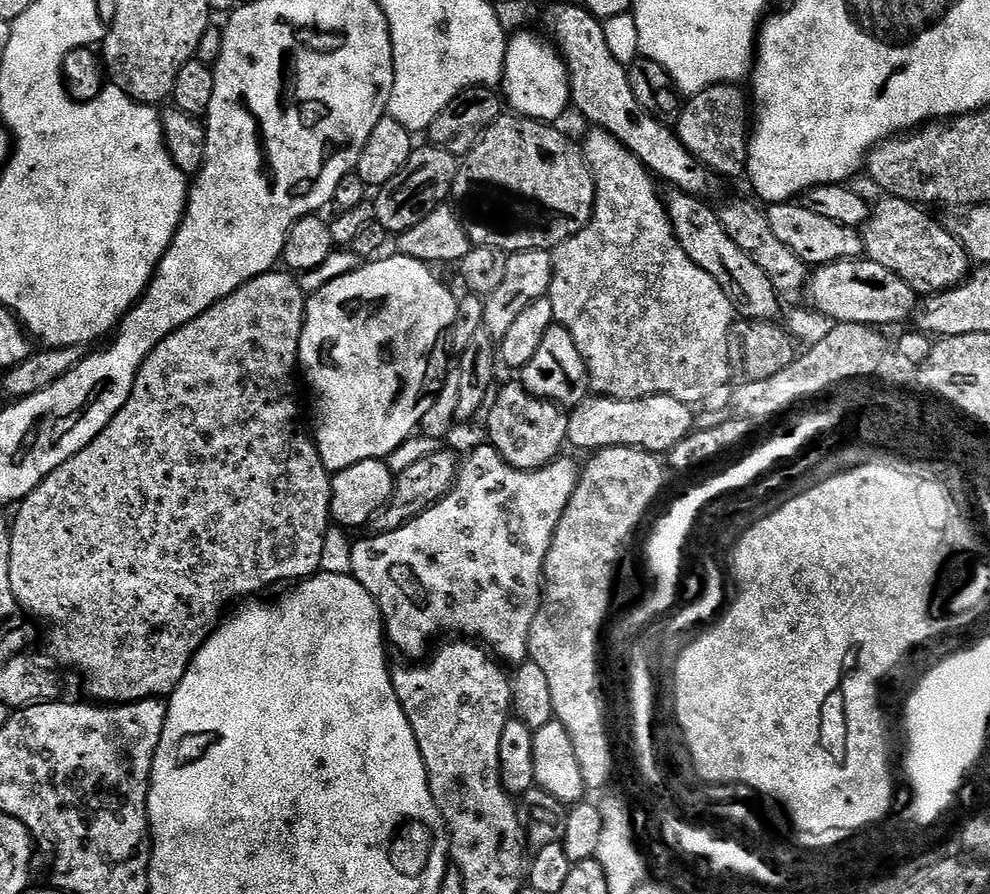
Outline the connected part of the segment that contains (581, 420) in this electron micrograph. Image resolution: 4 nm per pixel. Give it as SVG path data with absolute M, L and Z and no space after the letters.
M589 394L577 408L568 412L568 444L581 448L584 454L600 451L602 448L641 448L643 452L667 454L678 442L682 442L694 431L694 408L673 396L647 396L637 400L615 400L609 396Z

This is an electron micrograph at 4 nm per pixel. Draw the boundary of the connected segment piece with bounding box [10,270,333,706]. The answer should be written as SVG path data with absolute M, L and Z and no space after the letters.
M273 270L273 271L271 271L271 272L267 272L267 273L266 273L266 274L262 274L262 275L261 275L261 276L259 276L259 277L258 277L258 278L254 278L254 279L253 279L253 280L251 280L251 281L250 281L250 282L246 282L246 283L245 283L245 284L243 284L243 285L242 285L242 286L238 286L238 290L234 290L234 294L230 294L230 295L229 295L229 296L227 296L227 297L226 297L226 298L222 298L222 299L221 299L221 300L220 300L220 301L219 301L219 302L217 302L217 303L216 303L216 304L215 304L215 305L214 305L214 306L210 306L210 310L206 310L206 311L205 311L205 312L203 312L203 313L202 313L202 314L198 314L198 318L194 318L194 319L193 319L193 320L191 320L191 321L190 321L190 322L186 322L186 326L182 326L182 327L181 327L181 328L179 328L179 329L178 329L178 330L174 330L174 331L173 331L173 332L172 332L172 333L171 333L171 334L170 334L170 335L169 335L169 336L168 336L168 337L166 337L166 338L165 338L165 340L163 340L163 341L162 341L162 342L158 342L158 346L154 346L154 350L153 350L153 351L152 351L152 353L150 353L150 355L148 355L148 357L146 357L146 358L145 358L145 359L144 359L144 361L143 361L143 362L142 362L142 366L141 366L141 367L140 367L140 369L139 369L139 370L138 370L138 374L137 374L137 375L136 375L136 381L135 381L135 382L134 382L134 386L133 386L133 387L132 387L132 393L131 393L131 394L130 394L130 398L129 398L129 399L128 399L128 401L127 401L127 402L126 402L126 406L122 406L122 410L118 410L118 414L117 414L117 415L116 415L116 417L115 417L115 418L113 418L113 419L112 419L112 421L110 421L110 422L109 422L109 423L108 423L108 425L106 425L106 426L105 426L105 428L104 428L104 429L103 429L103 430L102 430L102 434L98 434L98 438L94 438L94 439L93 439L93 440L92 440L92 441L91 441L91 442L89 442L89 444L87 444L87 446L85 446L85 448L84 448L84 449L83 449L83 450L82 450L82 451L80 451L80 452L79 452L79 453L78 453L78 454L74 454L74 458L70 458L70 459L69 459L69 460L67 460L67 461L66 461L66 463L65 463L65 464L63 464L63 465L62 465L62 466L58 466L58 470L54 470L54 471L53 471L53 472L52 472L52 473L50 473L50 474L49 474L49 476L48 476L48 477L46 477L46 479L44 479L44 480L43 480L43 481L42 481L42 483L40 483L40 484L39 484L39 486L38 486L38 487L36 487L36 488L35 488L35 490L34 490L34 491L32 491L32 492L31 492L31 493L30 493L30 495L28 495L28 496L26 496L26 497L24 497L24 499L23 499L23 500L21 500L21 501L19 501L19 504L18 504L18 507L17 507L17 508L16 508L16 509L15 509L15 511L16 511L16 510L17 510L17 512L16 512L16 520L15 520L15 516L14 516L14 519L13 519L13 520L12 520L12 521L11 521L11 525L12 525L12 541L11 541L11 542L10 542L10 587L12 587L12 589L13 589L13 590L14 590L14 598L15 598L15 599L16 599L16 602L17 602L17 605L19 605L19 607L20 607L20 608L21 608L21 609L23 609L23 611L24 611L24 608L25 608L25 610L26 610L26 611L28 611L28 612L29 612L29 614L30 614L30 615L32 615L32 616L37 616L37 618L38 618L38 619L40 619L40 620L48 620L48 624L49 624L49 628L48 628L48 648L49 648L49 650L50 650L50 651L52 651L52 656L53 656L53 658L54 658L54 659L56 659L56 660L57 660L57 662L56 662L56 661L55 661L55 663L56 663L56 664L57 664L57 665L60 665L60 664L73 664L73 666L74 666L74 667L76 667L76 668L77 668L77 670L78 670L78 671L80 671L80 676L81 676L81 678L82 678L82 679L84 679L84 688L85 688L85 690L86 690L86 691L88 691L88 692L89 692L89 694L90 694L90 695L92 695L92 696L89 696L89 697L91 697L91 699L92 699L92 700L93 700L93 701L96 701L96 702L99 702L99 703L100 703L100 704L101 704L101 705L104 705L104 706L115 706L115 705L118 705L118 704L133 704L133 703L134 703L134 702L138 702L138 701L139 701L139 700L151 700L151 699L153 699L153 698L168 698L168 697L171 697L171 695L172 695L172 691L173 691L173 690L175 690L175 689L176 689L176 687L177 687L177 686L178 686L178 682L182 682L182 678L183 678L183 677L184 677L184 675L185 675L185 674L186 674L186 670L187 670L187 669L188 669L188 667L189 667L189 666L190 666L190 662L191 662L191 661L192 661L192 656L193 656L193 654L195 654L195 653L196 653L196 651L198 651L198 649L200 649L200 647L201 647L201 646L202 646L202 645L203 645L203 644L204 644L204 643L205 643L205 642L206 642L206 641L208 641L208 637L209 637L209 636L211 636L211 635L212 635L212 633L213 633L213 632L215 632L215 631L216 631L216 629L217 629L217 627L218 627L218 625L219 625L219 624L220 624L220 623L221 623L221 620L222 620L222 615L221 615L221 616L220 616L220 611L222 611L222 610L223 610L223 608L224 608L224 607L226 607L226 606L227 606L227 604L232 604L232 603L234 603L234 602L235 602L235 600L240 600L240 599L241 599L241 600L240 600L240 601L243 601L243 600L244 600L244 599L245 599L245 598L252 598L252 597L255 597L255 596L252 596L252 595L254 595L254 594L255 594L255 592L264 592L264 591L266 591L266 590L267 590L267 588L272 588L272 587L274 587L274 586L275 586L275 584L284 584L284 583L285 583L285 584L284 584L284 585L287 585L287 584L288 584L288 583L289 583L289 582L299 582L299 581L302 581L302 580L306 580L306 579L308 579L308 577L310 577L310 576L314 576L314 575L316 575L316 573L317 573L317 572L319 572L319 571L320 571L320 563L321 563L321 562L322 562L322 546L326 546L326 534L327 534L327 533L328 533L328 529L329 529L329 527L330 527L330 525L331 525L331 524L332 524L332 523L333 523L333 519L332 519L332 476L331 476L331 475L330 475L330 473L329 473L329 471L328 471L328 468L327 468L327 466L326 466L326 465L324 465L324 463L323 463L323 462L322 462L322 458L321 458L321 457L320 457L320 455L319 455L319 454L318 454L318 446L317 446L317 445L316 445L316 442L315 442L315 439L314 439L314 436L313 436L313 433L312 433L312 432L311 432L311 431L309 431L309 429L308 429L308 432L307 432L307 430L306 430L306 429L304 429L304 424L303 424L303 422L302 422L302 421L300 421L300 404L299 404L299 402L298 402L298 401L296 401L296 400L295 400L295 396L296 396L296 376L297 376L297 380L298 380L298 365L299 365L299 362L300 362L300 339L301 339L301 338L302 338L302 326L303 326L303 325L304 325L304 306L305 306L305 303L306 303L306 292L305 292L305 289L304 289L304 288L303 288L303 287L301 287L301 284L300 284L300 282L299 282L299 279L297 279L297 277L296 277L296 276L295 276L295 275L293 275L293 273L291 273L291 272L289 272L289 271L287 271L287 270Z

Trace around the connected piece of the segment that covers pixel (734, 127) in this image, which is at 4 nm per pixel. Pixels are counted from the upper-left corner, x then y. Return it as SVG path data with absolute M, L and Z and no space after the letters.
M716 84L702 90L685 103L680 120L674 125L676 137L694 154L696 163L704 164L721 178L743 177L748 166L750 100L738 89L736 84Z

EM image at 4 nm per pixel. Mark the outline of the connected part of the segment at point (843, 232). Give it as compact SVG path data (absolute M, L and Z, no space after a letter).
M799 202L768 204L766 211L774 238L778 238L786 250L793 252L806 265L833 264L839 260L854 260L864 256L864 240L857 229L830 222L830 218L822 218L806 210Z

